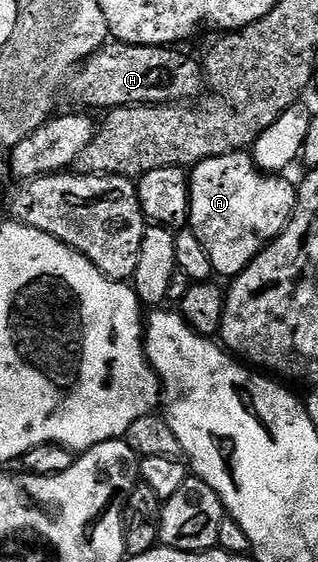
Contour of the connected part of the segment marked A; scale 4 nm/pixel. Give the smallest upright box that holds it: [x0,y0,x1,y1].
[189,152,296,280]

